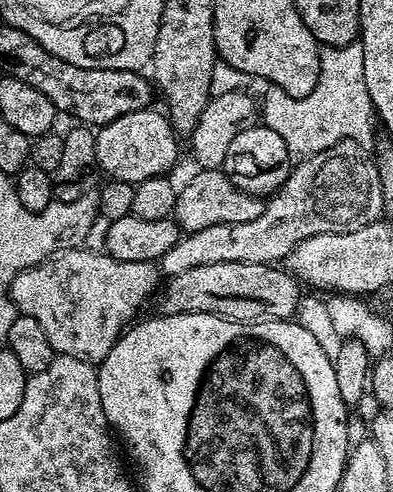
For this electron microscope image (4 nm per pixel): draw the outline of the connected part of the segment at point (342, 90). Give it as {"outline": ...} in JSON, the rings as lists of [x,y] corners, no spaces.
{"outline":[[[354,42],[338,48],[321,48],[319,82],[315,90],[303,98],[287,94],[276,86],[266,87],[265,101],[259,104],[259,116],[264,127],[275,130],[287,142],[290,157],[298,161],[315,156],[344,140],[354,140],[359,145],[374,143],[375,109],[371,94],[367,94],[367,78],[363,78],[363,46]]]}

